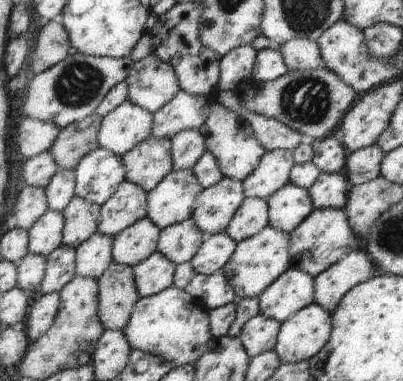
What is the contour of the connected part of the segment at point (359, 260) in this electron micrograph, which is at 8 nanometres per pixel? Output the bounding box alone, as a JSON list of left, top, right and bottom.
[313,247,375,313]

